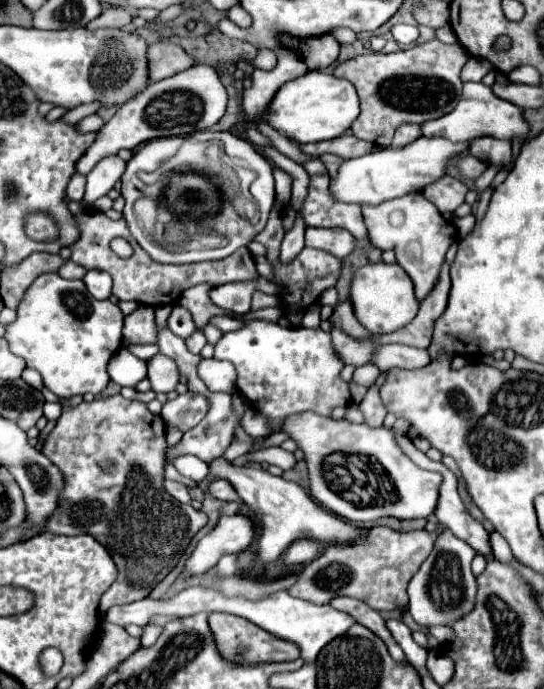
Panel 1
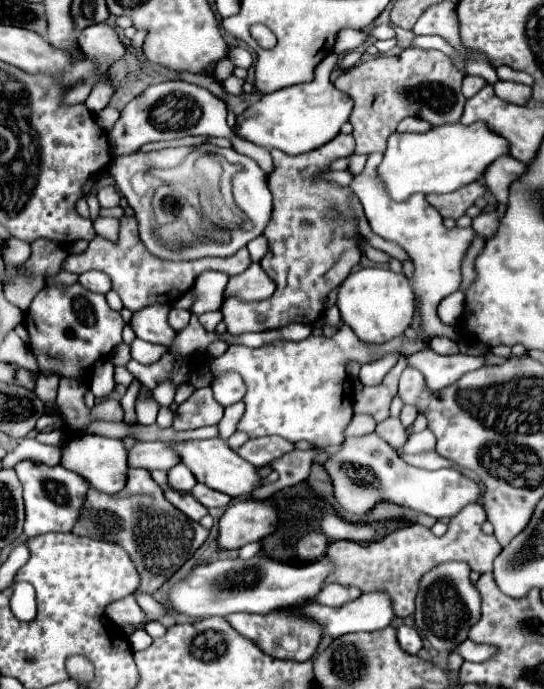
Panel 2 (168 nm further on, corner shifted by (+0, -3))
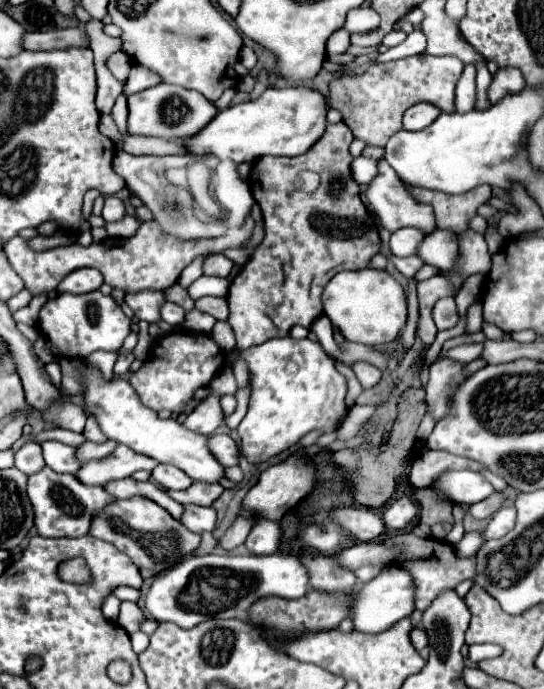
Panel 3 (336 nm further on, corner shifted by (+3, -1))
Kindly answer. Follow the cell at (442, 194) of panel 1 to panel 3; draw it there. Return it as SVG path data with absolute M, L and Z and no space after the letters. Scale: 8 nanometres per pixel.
M486 184L476 186L474 190L468 190L460 196L442 194L436 190L414 190L414 188L410 188L410 190L412 190L414 198L418 198L418 202L434 206L438 228L452 228L454 232L466 230L468 220L472 216L476 216L476 208L480 204L488 202L488 198L492 196L490 186L486 186Z

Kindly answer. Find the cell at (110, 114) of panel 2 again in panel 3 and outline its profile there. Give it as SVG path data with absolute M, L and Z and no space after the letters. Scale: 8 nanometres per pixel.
M124 94L116 100L116 104L112 108L112 118L114 118L116 126L124 132L126 130L126 118L128 118L128 106L126 106L126 96Z

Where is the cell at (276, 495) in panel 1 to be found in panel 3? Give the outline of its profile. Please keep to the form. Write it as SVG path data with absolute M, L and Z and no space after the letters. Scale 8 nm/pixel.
M86 364L84 378L86 378L84 396L86 396L88 410L90 410L90 414L94 414L98 418L102 432L110 440L126 444L134 452L146 454L146 456L150 456L150 458L154 458L162 464L172 464L172 466L184 470L196 482L212 484L212 482L220 482L224 478L224 466L210 452L206 436L192 432L192 430L186 430L174 418L168 418L168 420L158 418L158 414L154 410L146 408L138 400L134 388L118 376L114 376L110 382L106 382L106 380L102 380L100 372L94 366Z

